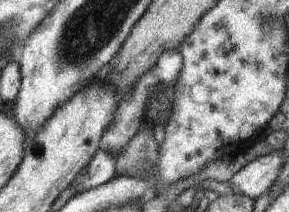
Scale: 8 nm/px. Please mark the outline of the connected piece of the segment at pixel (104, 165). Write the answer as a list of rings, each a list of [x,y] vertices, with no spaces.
[[[99,149],[89,161],[84,174],[79,174],[72,181],[70,185],[73,186],[73,190],[75,190],[77,195],[104,185],[106,182],[111,181],[117,174],[115,157],[108,152]]]

